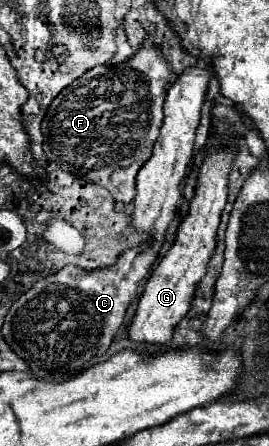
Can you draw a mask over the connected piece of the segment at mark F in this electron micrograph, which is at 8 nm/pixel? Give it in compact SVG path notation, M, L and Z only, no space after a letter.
M145 39L139 51L119 65L97 65L85 71L53 99L43 117L41 131L45 137L45 155L63 171L71 175L85 175L89 183L109 189L117 207L127 207L135 197L135 175L139 167L151 157L151 149L159 137L159 129L163 125L163 101L171 75L173 73L167 57L151 39Z

